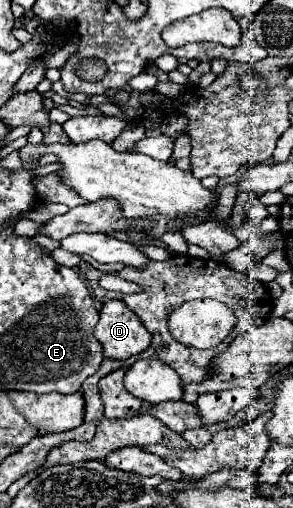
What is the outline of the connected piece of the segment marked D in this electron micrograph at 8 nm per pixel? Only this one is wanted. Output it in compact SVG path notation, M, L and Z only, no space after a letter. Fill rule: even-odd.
M109 301L99 313L101 319L95 325L95 337L103 345L105 357L125 361L149 347L151 333L123 301Z

